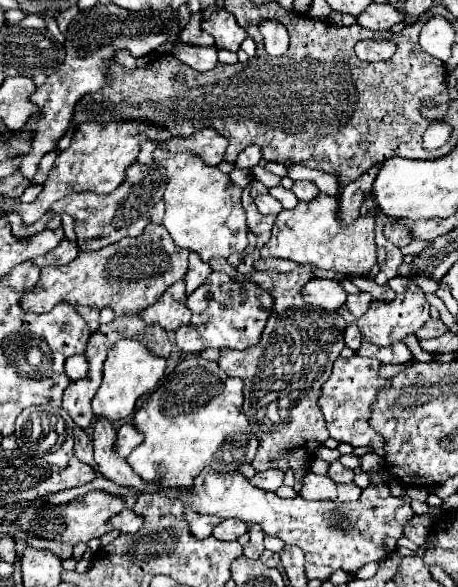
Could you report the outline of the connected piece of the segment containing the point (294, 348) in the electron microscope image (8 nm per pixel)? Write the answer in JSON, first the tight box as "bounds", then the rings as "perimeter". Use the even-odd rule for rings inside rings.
{"bounds":[219,265,347,479],"perimeter":[[[299,265],[291,273],[275,273],[275,271],[253,271],[251,281],[259,283],[263,289],[269,289],[269,281],[273,285],[271,293],[275,297],[275,309],[267,321],[265,333],[257,345],[257,349],[245,349],[241,353],[225,353],[221,351],[219,365],[229,373],[231,377],[239,377],[245,383],[245,405],[243,413],[251,421],[253,431],[257,439],[261,441],[259,451],[255,455],[253,467],[255,471],[267,471],[267,469],[293,469],[295,479],[303,479],[303,467],[307,465],[307,459],[313,459],[313,449],[329,439],[329,431],[325,427],[323,413],[317,405],[321,385],[329,379],[333,361],[339,357],[341,349],[345,347],[343,343],[343,331],[347,323],[343,321],[341,315],[333,311],[333,321],[331,313],[325,313],[323,309],[305,309],[301,289],[303,285],[313,279],[313,269],[315,265]]]}

